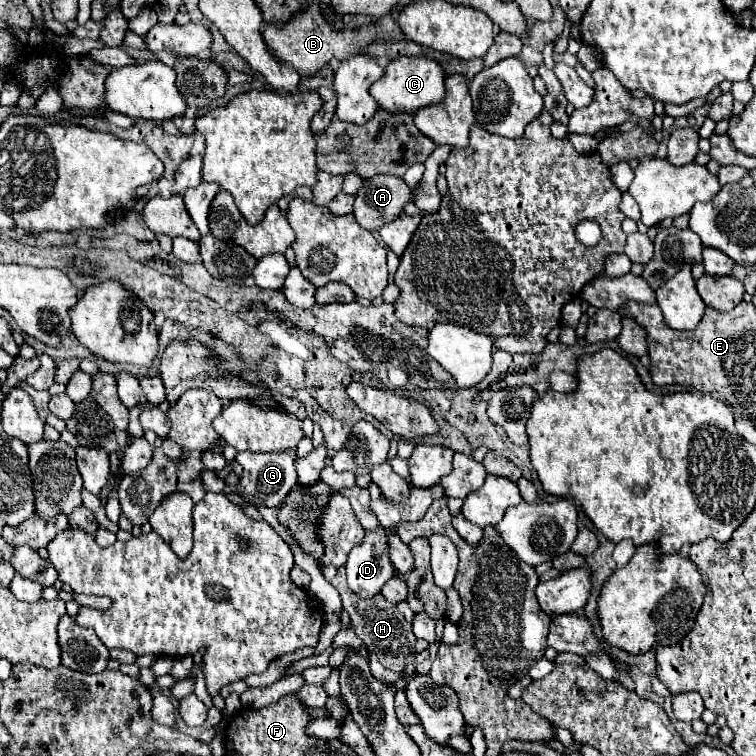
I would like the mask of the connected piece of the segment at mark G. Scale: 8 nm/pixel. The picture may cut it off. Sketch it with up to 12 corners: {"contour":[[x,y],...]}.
{"contour":[[295,451],[237,453],[239,495],[253,507],[281,507],[297,485]]}

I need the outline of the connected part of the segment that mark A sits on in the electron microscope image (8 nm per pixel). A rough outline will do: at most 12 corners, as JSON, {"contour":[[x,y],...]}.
{"contour":[[375,175],[355,193],[353,215],[377,233],[415,201],[419,187]]}

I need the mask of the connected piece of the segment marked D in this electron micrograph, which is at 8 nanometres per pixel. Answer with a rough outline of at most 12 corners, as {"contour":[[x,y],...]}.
{"contour":[[383,527],[349,551],[347,583],[361,599],[377,595],[395,567]]}

